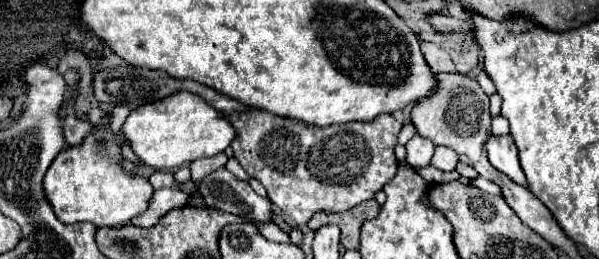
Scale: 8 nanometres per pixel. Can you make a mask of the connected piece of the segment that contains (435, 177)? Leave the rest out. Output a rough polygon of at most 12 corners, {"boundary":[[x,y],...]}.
{"boundary":[[432,166],[414,168],[426,182],[444,184],[458,180],[460,174],[440,172]]}

